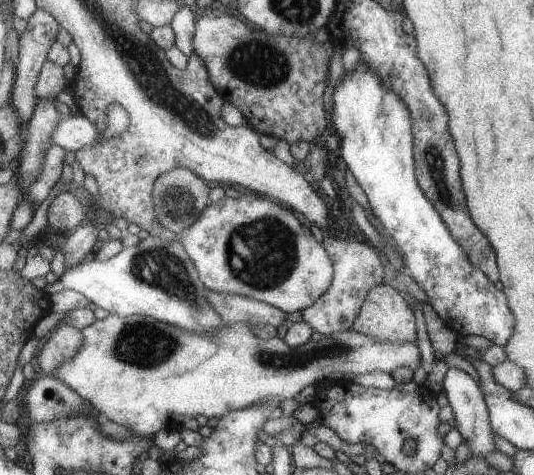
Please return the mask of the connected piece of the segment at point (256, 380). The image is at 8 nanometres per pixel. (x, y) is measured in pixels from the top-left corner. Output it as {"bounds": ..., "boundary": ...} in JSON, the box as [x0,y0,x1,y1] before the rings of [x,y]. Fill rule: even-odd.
{"bounds":[52,314,421,438],"boundary":[[[110,314],[82,329],[85,336],[82,349],[56,368],[52,377],[59,378],[72,390],[78,391],[82,398],[97,407],[104,419],[125,425],[139,438],[151,438],[165,428],[179,429],[185,415],[220,418],[226,411],[245,409],[263,400],[294,398],[307,385],[326,381],[327,375],[334,371],[359,375],[373,370],[391,373],[403,366],[417,370],[420,366],[421,353],[417,344],[380,342],[351,329],[322,336],[318,342],[309,340],[291,347],[285,339],[262,340],[252,332],[251,326],[248,322],[224,323],[219,330],[208,330],[199,335],[152,317]]]}

